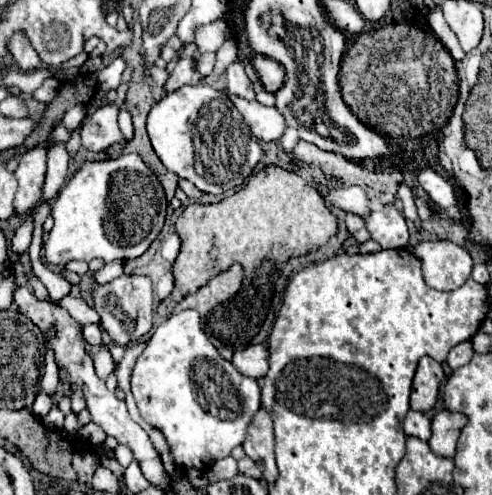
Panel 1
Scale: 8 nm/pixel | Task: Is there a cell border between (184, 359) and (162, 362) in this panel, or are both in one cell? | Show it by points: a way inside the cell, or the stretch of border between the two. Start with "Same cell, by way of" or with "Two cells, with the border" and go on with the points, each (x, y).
Same cell, by way of (173, 357)

